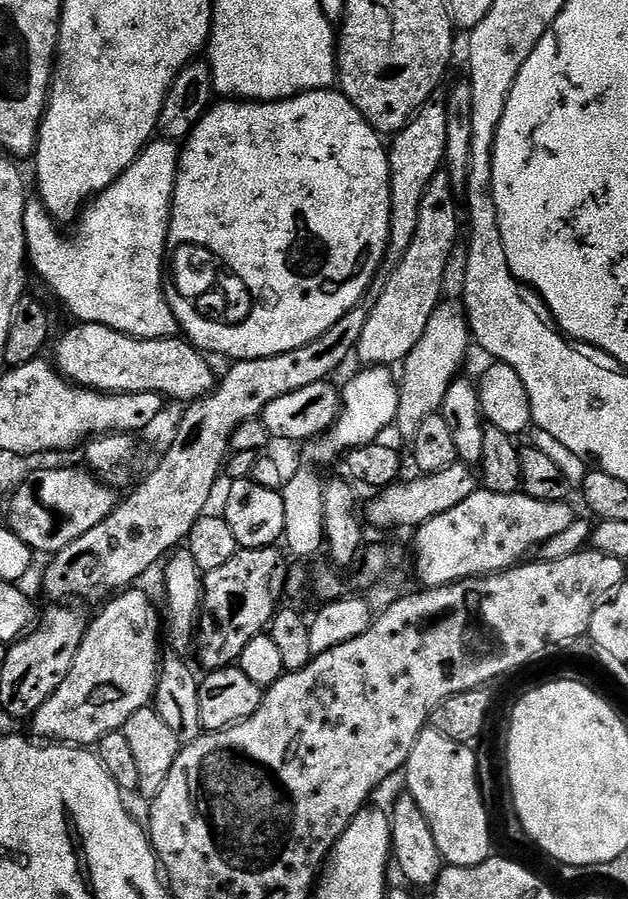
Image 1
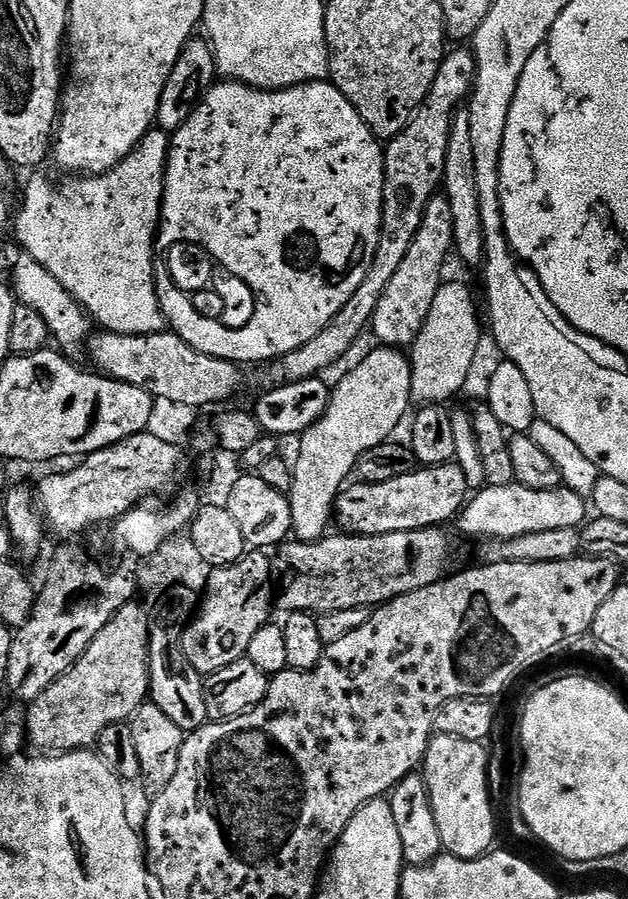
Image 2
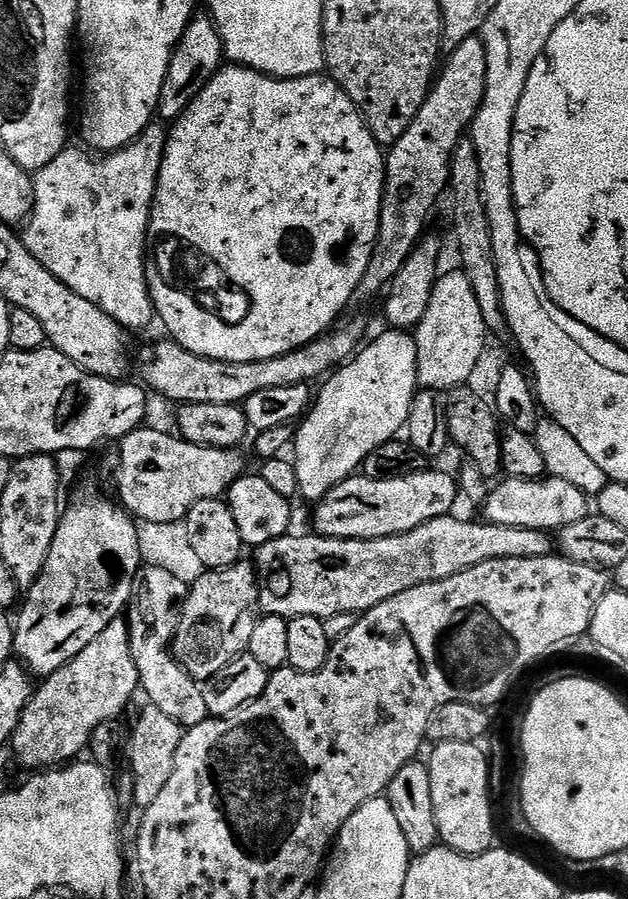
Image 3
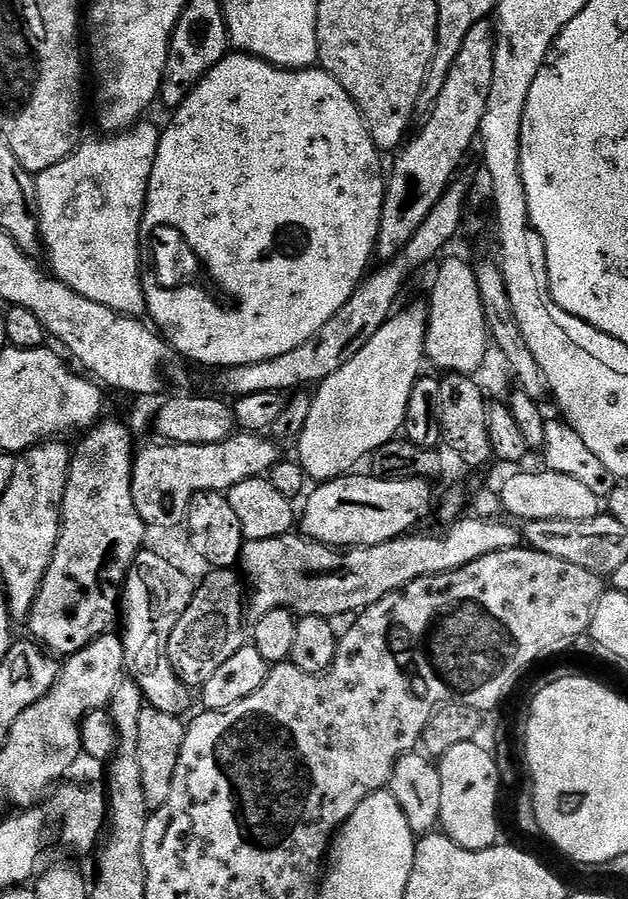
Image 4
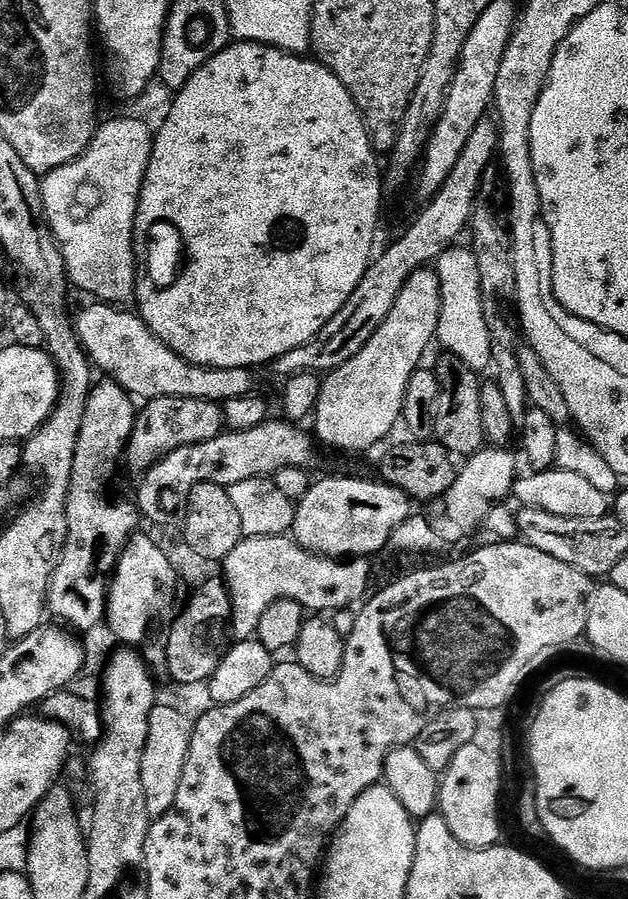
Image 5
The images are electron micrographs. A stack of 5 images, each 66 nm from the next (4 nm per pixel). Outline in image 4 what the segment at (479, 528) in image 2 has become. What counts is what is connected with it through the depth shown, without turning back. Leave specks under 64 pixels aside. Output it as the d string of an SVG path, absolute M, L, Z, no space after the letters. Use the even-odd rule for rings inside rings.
M516 470L512 477L498 488L500 493L500 501L507 515L520 522L530 520L565 520L566 522L586 522L586 518L594 518L601 515L602 500L577 479L567 474L554 473L549 470L541 470L542 472L520 472L524 470Z

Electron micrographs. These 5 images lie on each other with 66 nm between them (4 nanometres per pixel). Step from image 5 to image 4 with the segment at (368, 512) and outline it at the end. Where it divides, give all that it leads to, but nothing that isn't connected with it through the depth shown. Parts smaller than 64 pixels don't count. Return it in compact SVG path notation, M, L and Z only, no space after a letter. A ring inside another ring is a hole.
M371 474L356 475L317 483L316 489L307 493L304 512L302 508L298 516L298 528L303 535L341 550L378 546L411 533L431 508L433 511L433 485L427 480L379 480Z

